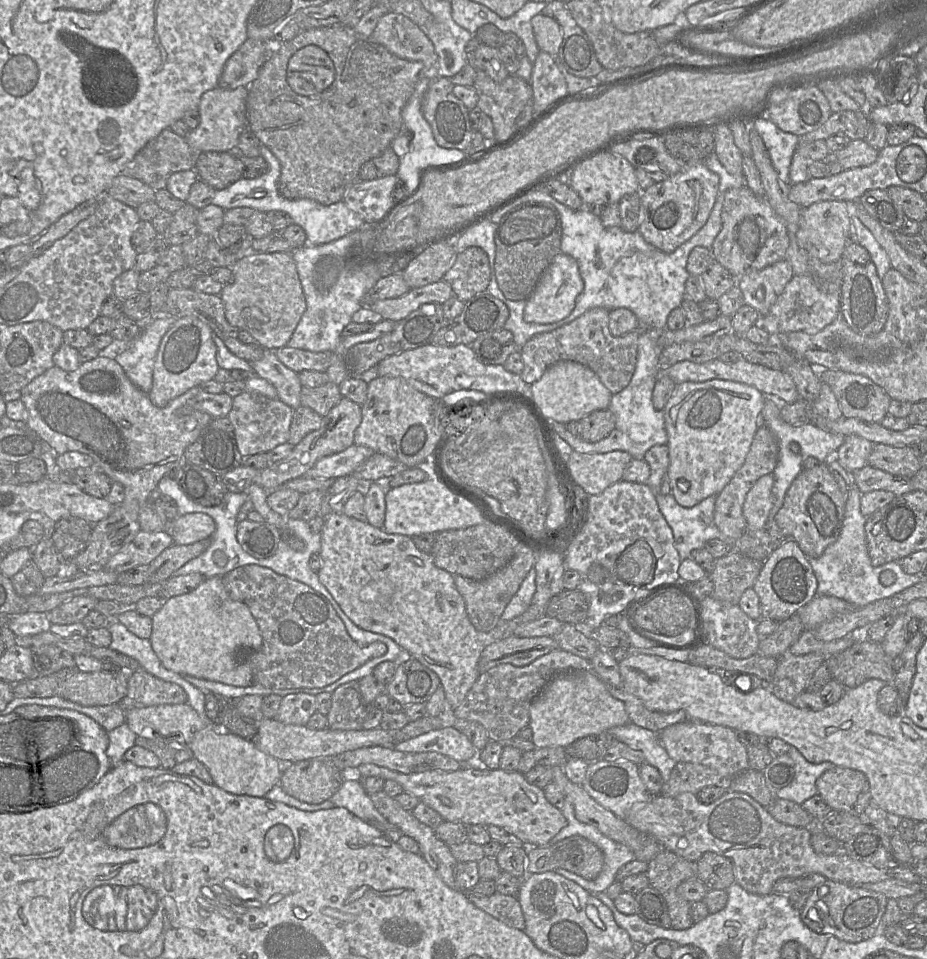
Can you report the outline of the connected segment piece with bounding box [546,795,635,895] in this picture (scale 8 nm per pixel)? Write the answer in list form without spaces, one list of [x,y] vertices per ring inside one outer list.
[[[565,795],[562,813],[567,820],[567,825],[546,845],[554,845],[570,836],[582,836],[594,843],[603,852],[604,866],[594,880],[587,880],[562,868],[558,868],[555,872],[574,881],[593,895],[606,892],[608,887],[616,880],[618,870],[626,863],[635,860],[634,852],[627,846],[606,837],[596,827],[580,822],[576,818],[574,806],[567,795]]]

